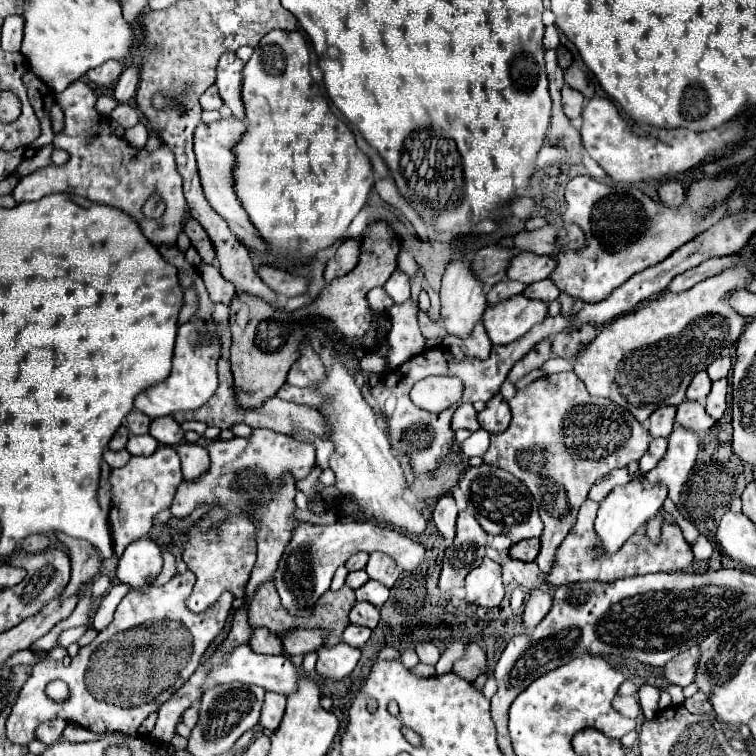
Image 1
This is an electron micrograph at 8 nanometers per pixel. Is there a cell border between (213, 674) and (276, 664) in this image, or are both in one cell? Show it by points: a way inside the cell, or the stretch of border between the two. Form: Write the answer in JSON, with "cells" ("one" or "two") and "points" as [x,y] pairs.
{"cells":"one","points":[[245,670]]}

